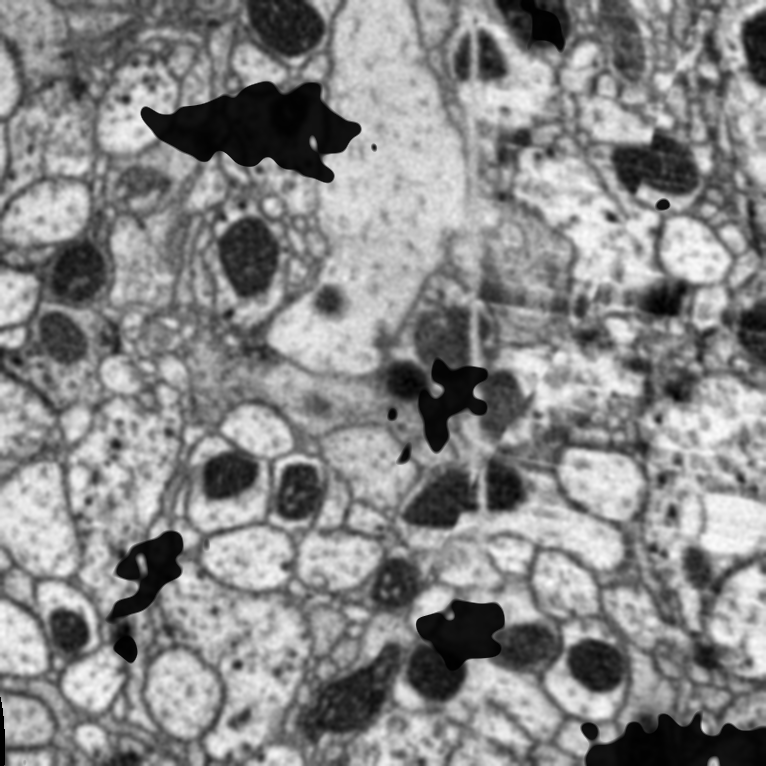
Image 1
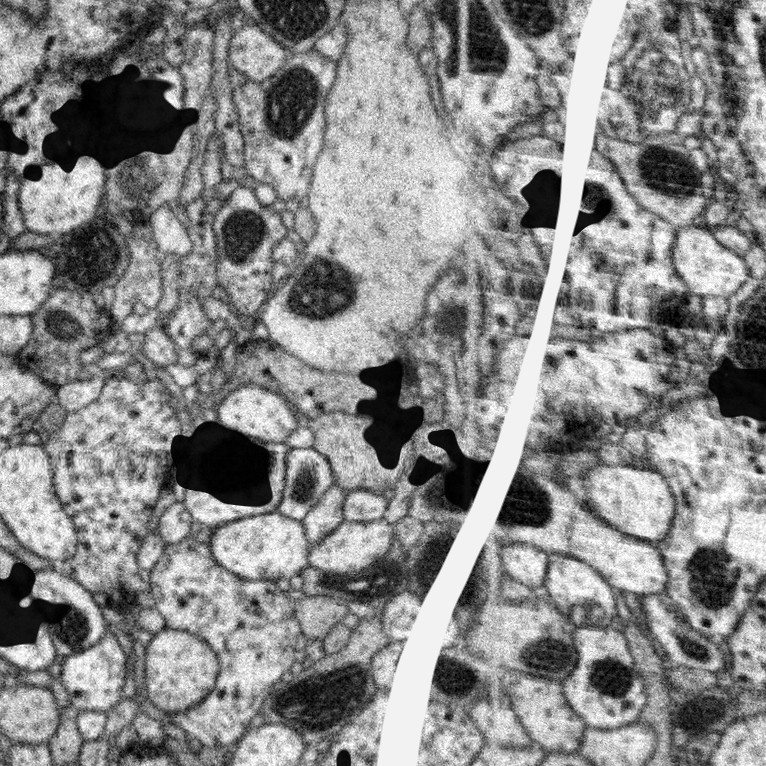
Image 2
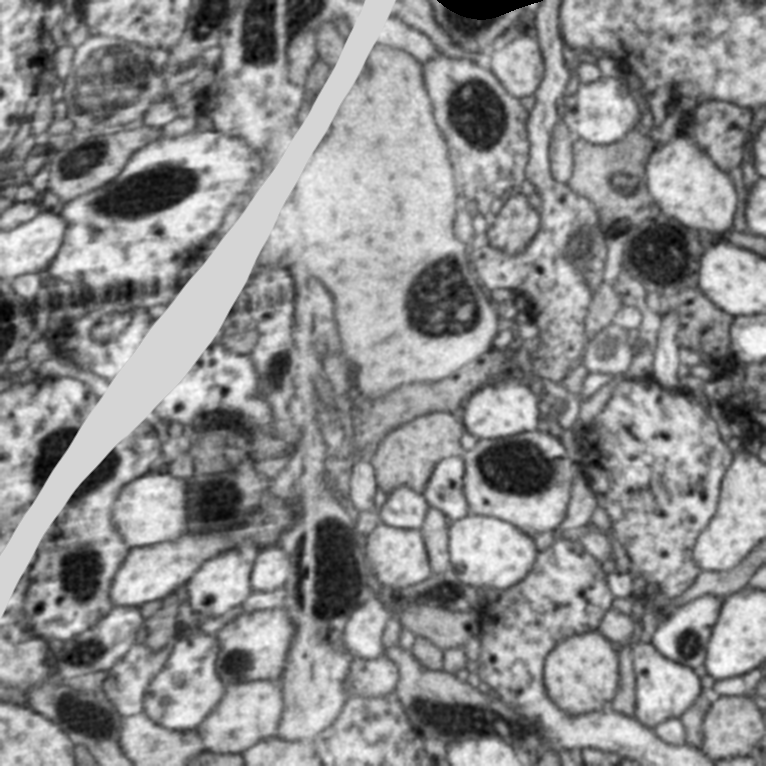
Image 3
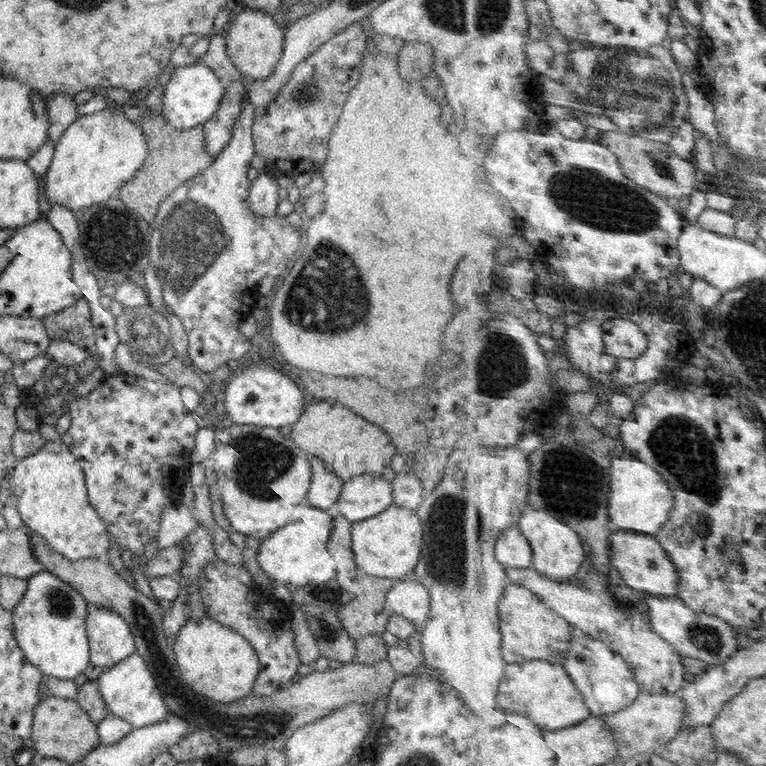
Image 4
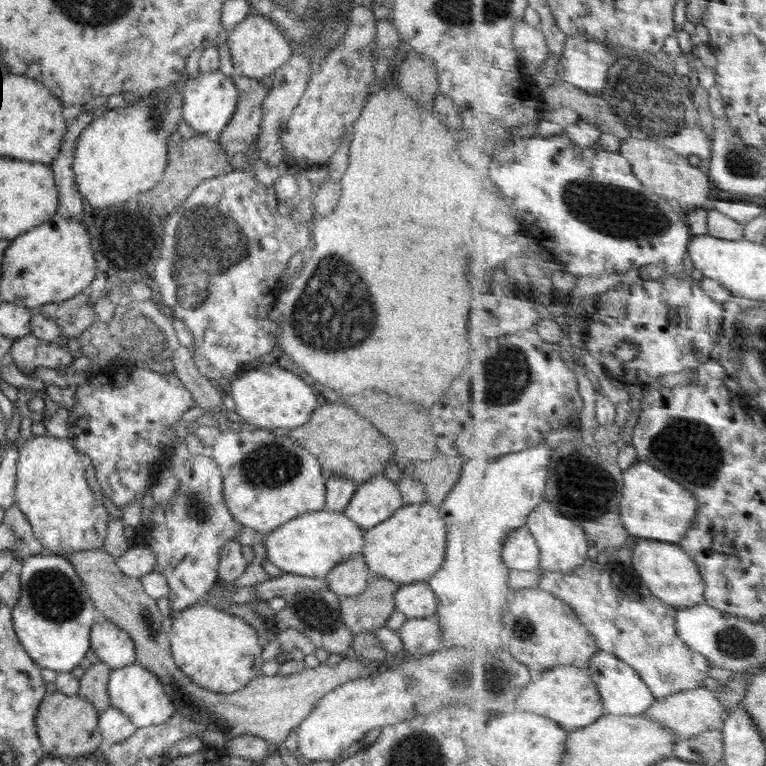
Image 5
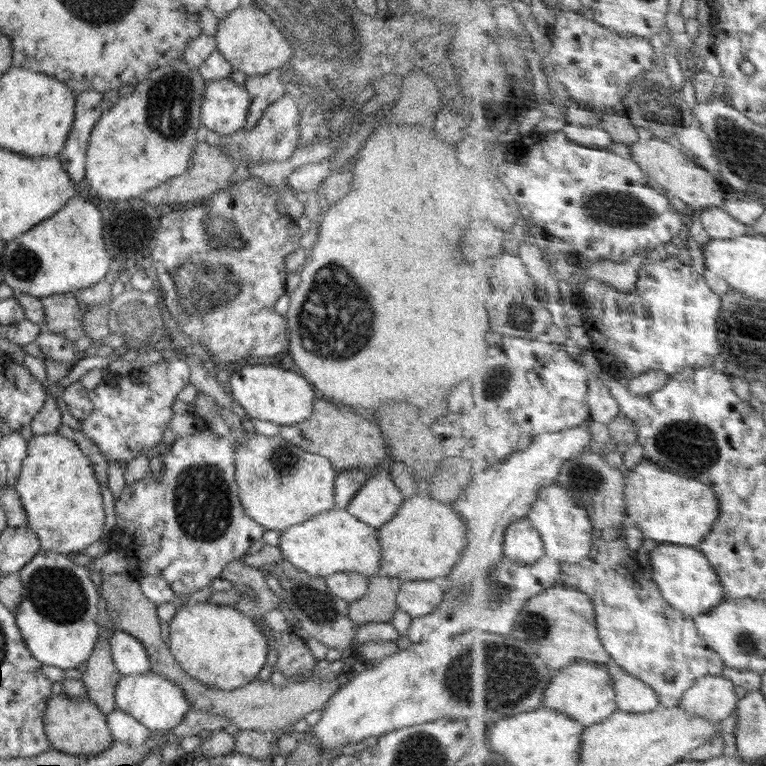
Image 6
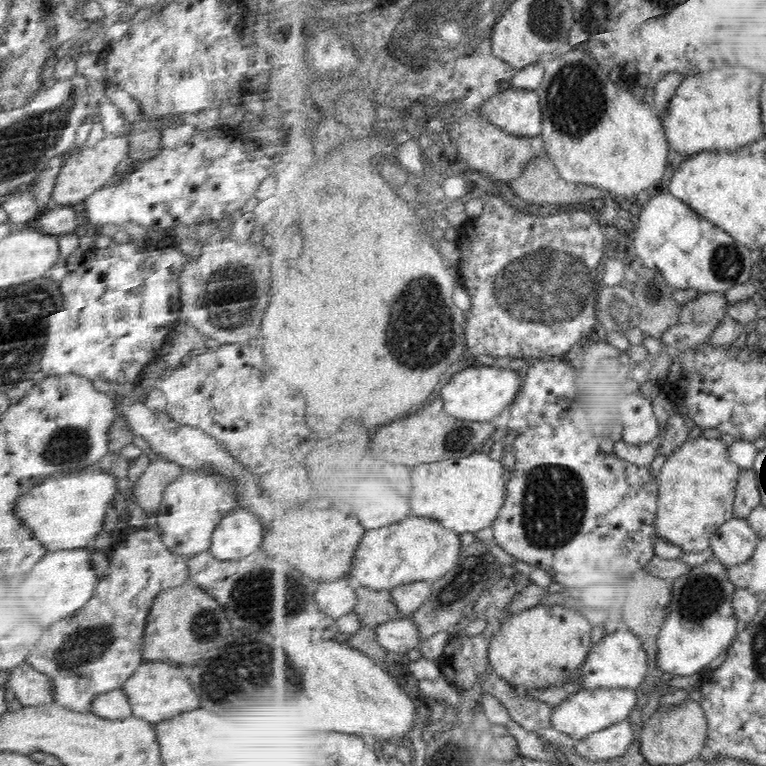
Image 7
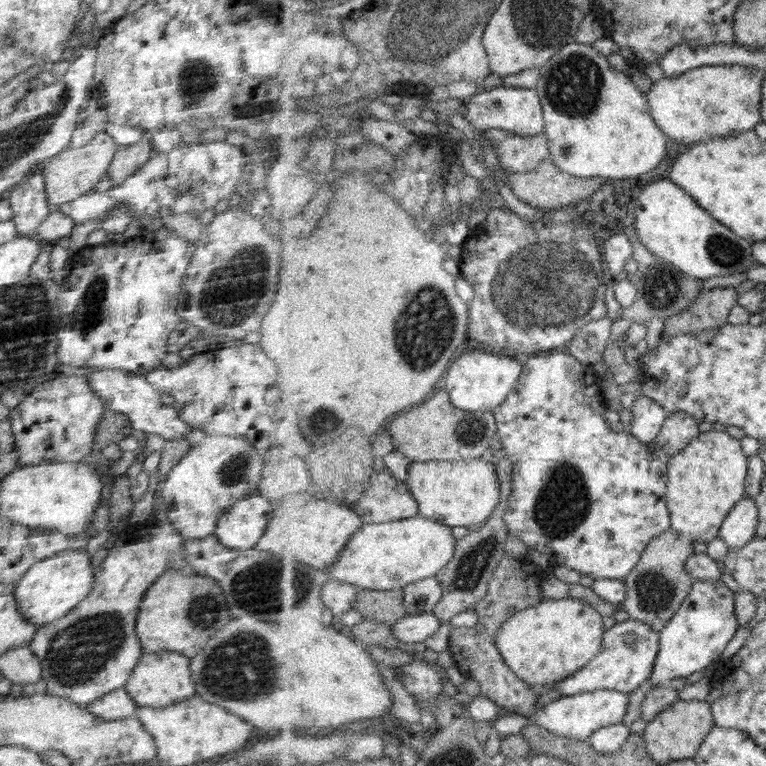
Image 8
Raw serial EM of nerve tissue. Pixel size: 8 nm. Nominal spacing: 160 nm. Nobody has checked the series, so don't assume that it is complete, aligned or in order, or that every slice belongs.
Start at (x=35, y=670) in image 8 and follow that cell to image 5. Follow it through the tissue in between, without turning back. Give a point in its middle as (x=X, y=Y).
(x=689, y=714)

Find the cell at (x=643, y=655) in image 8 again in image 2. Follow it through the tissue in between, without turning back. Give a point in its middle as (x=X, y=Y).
(x=76, y=622)

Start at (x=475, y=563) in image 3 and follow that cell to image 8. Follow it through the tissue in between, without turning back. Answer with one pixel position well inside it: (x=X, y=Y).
(x=385, y=556)

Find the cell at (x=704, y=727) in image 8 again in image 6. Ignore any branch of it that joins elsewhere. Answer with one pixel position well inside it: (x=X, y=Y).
(x=76, y=726)

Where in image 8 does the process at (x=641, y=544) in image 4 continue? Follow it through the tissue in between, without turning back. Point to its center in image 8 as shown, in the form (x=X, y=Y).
(x=48, y=589)

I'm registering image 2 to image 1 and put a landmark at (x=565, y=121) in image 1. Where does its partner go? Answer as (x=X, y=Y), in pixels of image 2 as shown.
(x=555, y=109)

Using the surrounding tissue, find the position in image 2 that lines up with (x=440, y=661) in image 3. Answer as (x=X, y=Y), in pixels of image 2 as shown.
(x=329, y=644)

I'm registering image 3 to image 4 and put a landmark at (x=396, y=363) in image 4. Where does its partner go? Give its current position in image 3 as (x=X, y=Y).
(x=374, y=376)

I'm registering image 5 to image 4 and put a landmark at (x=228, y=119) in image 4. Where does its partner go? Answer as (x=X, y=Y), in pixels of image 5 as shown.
(x=235, y=125)

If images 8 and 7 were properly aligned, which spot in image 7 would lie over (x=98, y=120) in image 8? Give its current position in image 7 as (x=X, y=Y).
(x=107, y=116)

